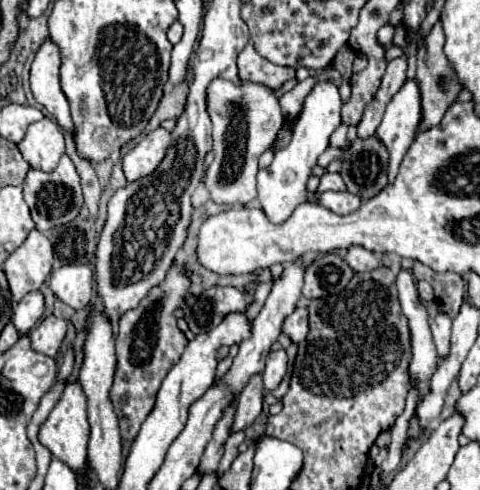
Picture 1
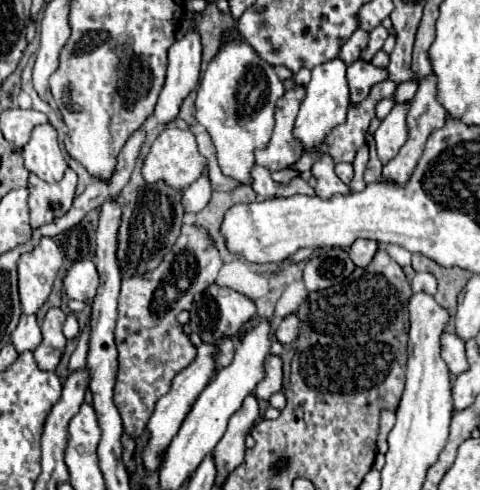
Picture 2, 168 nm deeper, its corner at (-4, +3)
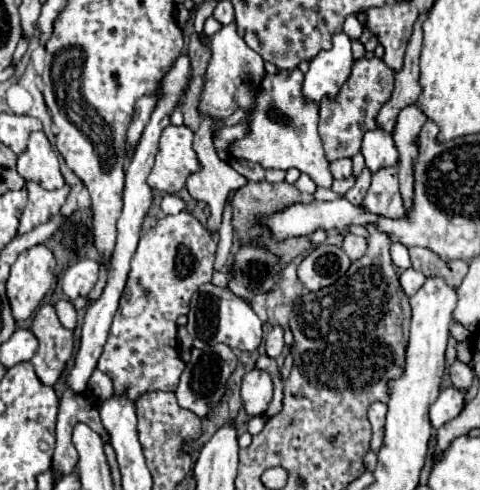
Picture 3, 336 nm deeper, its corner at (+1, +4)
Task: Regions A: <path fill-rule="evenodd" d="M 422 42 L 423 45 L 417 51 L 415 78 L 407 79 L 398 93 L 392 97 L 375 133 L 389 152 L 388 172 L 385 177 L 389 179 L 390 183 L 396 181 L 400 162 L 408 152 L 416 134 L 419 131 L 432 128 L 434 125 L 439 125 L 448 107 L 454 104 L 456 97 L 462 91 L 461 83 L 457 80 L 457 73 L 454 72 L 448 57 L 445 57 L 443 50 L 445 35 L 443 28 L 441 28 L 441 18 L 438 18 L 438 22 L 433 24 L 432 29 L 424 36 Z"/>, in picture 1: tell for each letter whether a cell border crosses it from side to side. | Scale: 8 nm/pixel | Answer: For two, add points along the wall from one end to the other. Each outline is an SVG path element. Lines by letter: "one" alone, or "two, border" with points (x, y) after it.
A: two, border (415, 77), (419, 87), (421, 104), (419, 130)

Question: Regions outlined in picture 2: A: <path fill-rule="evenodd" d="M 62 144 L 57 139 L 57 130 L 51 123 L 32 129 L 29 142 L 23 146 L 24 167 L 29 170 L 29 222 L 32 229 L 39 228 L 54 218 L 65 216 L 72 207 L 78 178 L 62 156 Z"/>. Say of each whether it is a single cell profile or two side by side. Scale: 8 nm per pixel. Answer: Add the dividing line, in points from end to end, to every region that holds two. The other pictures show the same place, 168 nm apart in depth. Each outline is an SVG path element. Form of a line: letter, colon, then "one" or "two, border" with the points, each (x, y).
A: two, border (69, 167), (55, 182), (48, 182), (35, 173), (29, 173)

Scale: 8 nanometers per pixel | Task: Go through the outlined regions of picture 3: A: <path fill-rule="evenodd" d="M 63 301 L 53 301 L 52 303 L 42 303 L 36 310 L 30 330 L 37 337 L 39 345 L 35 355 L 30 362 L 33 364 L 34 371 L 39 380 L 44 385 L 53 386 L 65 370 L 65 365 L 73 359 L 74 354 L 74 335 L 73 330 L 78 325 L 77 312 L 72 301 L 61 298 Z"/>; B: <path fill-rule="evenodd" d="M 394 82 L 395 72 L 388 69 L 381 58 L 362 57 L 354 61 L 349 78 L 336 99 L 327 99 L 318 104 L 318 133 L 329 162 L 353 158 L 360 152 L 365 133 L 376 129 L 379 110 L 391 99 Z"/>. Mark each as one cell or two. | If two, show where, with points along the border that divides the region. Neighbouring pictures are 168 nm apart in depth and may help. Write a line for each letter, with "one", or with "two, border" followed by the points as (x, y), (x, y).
A: two, border (53, 302), (60, 324), (72, 330)
B: one

